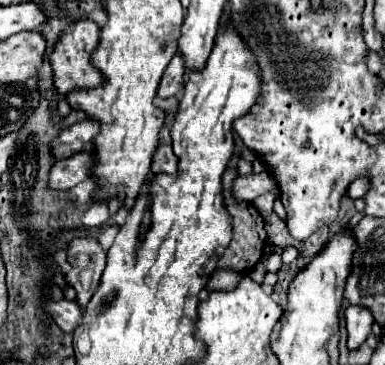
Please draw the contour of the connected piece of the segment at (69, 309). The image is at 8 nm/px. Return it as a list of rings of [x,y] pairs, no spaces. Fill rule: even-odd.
[[[59,300],[59,302],[51,302],[49,306],[49,314],[55,318],[55,322],[69,334],[75,332],[77,322],[81,318],[81,308],[77,302],[73,300]]]

